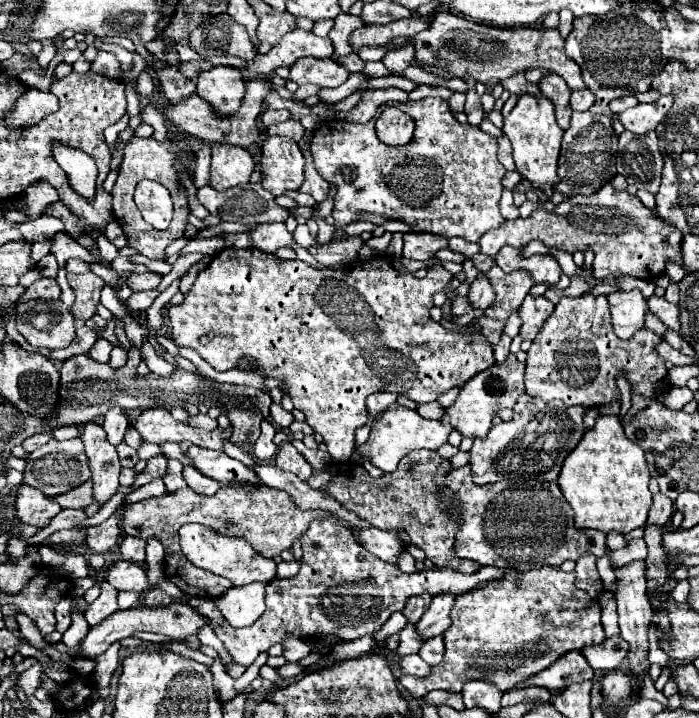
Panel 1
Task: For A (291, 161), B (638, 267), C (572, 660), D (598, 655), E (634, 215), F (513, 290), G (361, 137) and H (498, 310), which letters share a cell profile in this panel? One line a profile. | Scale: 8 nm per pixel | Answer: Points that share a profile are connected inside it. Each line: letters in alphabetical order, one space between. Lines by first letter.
A
B E
C
D
F H
G

